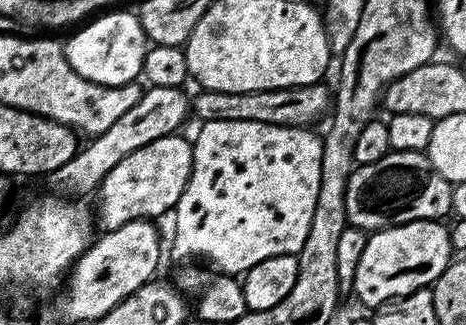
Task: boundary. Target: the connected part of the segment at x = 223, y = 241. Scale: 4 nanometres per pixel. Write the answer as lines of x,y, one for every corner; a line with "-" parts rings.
213,120
212,122
202,123
198,127
199,135
194,135
193,138
193,168
189,180
185,184
185,192
181,192
181,200
177,200
173,211
173,219
175,218
175,239
171,242
171,254
175,258
187,258
183,260
199,260
195,258
204,258
207,262
212,262
216,266
216,271
232,276
242,276
246,274
249,268
253,268
253,264
261,264
261,260
269,260
269,256
281,256
282,254
298,255
301,248
305,244
305,236
309,236
309,224
313,224
313,207
317,204
317,192
321,188
321,156
323,155
323,140
317,133
314,134
314,129
304,128
301,126
274,126
273,124
257,124
249,120

